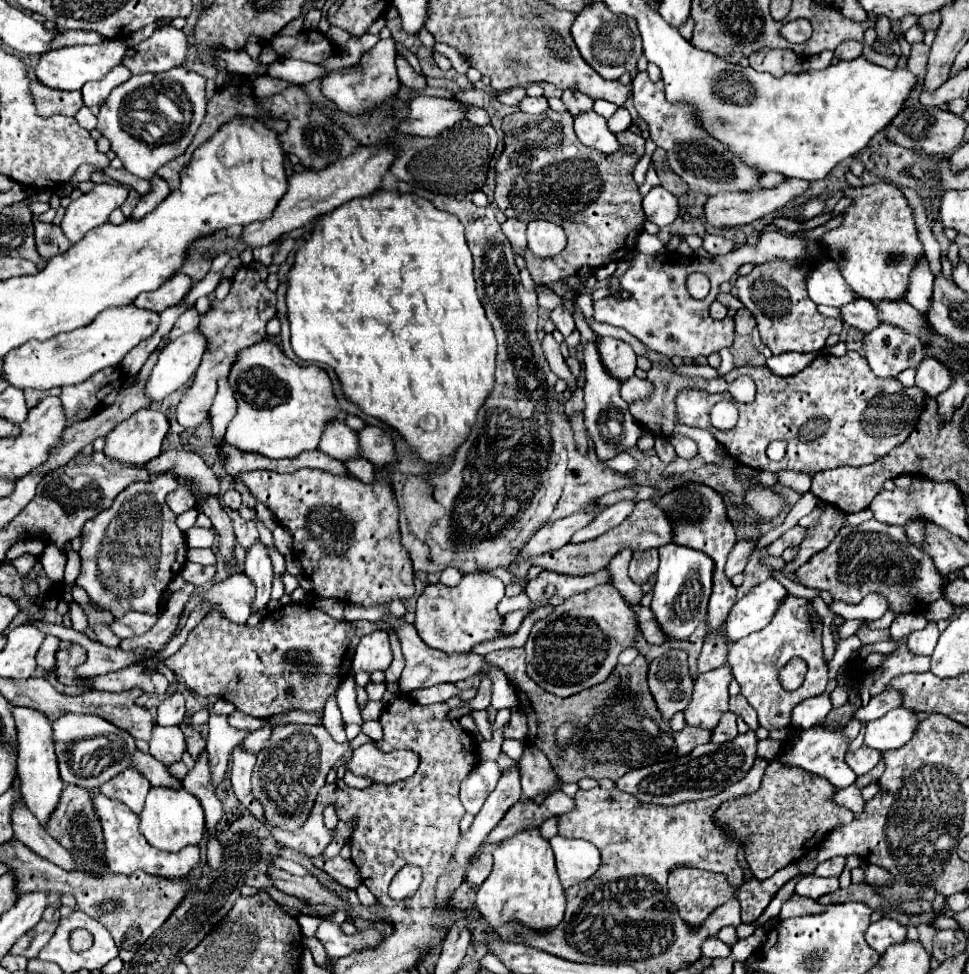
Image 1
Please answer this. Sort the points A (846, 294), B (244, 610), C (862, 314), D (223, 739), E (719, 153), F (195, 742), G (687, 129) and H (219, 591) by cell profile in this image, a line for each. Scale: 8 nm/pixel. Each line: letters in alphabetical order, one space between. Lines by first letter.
A
B H
C
D
E G
F

